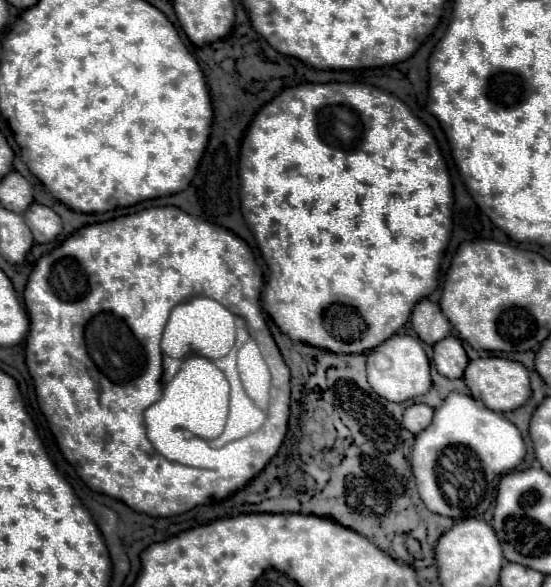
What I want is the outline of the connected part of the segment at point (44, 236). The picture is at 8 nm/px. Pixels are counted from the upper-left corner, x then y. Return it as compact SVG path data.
M33 202L27 208L27 212L23 214L23 218L25 218L29 230L33 232L35 242L39 242L39 244L51 242L61 234L61 218L49 206Z

